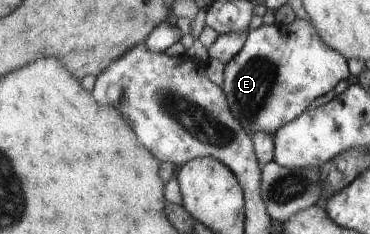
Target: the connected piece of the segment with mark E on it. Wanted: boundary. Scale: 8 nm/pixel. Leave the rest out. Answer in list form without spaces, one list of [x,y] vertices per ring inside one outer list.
[[[298,18],[289,25],[274,23],[249,30],[243,49],[225,66],[223,90],[227,95],[232,113],[242,123],[242,127],[250,137],[257,132],[273,136],[284,125],[307,112],[308,106],[314,99],[322,98],[322,95],[334,89],[340,81],[349,79],[348,65],[343,55],[332,50],[323,38],[320,38],[319,31],[310,22]]]

